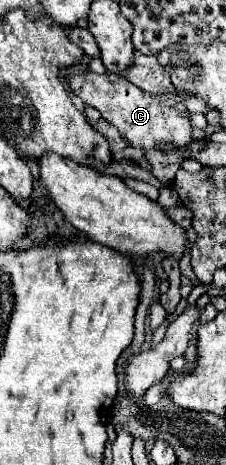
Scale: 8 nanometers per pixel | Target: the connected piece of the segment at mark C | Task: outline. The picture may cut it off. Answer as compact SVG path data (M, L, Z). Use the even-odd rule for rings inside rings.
M91 70L79 74L79 84L69 84L71 90L87 104L101 112L101 116L113 124L121 136L125 136L135 148L149 150L157 142L167 142L173 146L183 146L191 142L189 110L183 102L167 106L157 96L141 92L135 84L125 80L123 74L95 74Z

